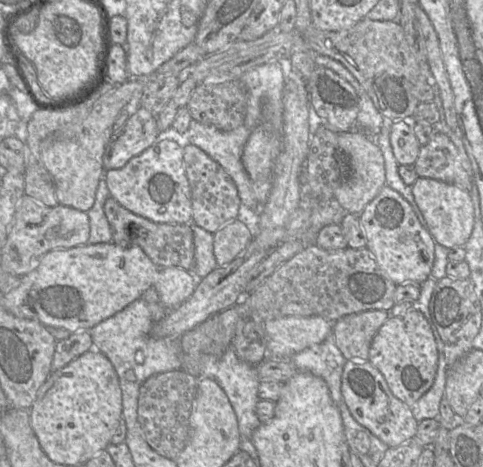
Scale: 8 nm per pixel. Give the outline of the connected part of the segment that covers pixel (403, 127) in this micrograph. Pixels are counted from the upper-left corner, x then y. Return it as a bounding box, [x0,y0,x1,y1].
[390,121,421,165]

